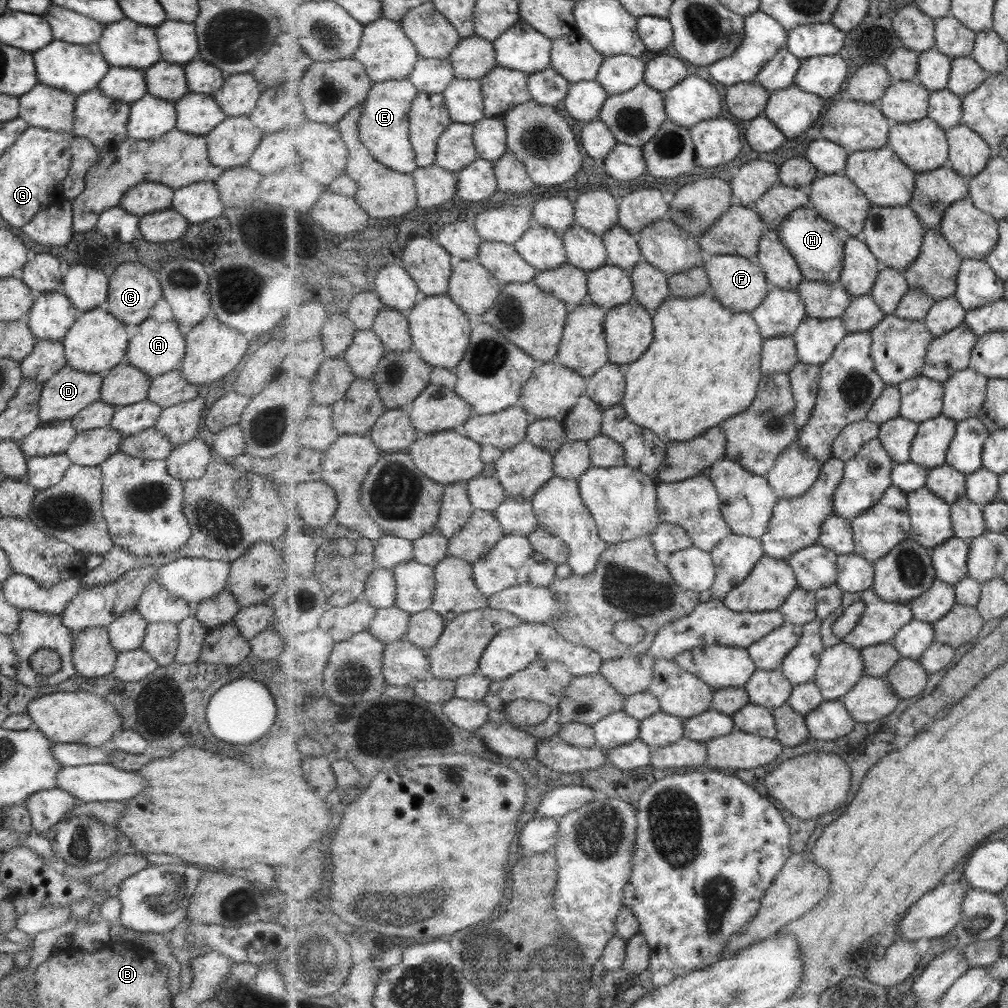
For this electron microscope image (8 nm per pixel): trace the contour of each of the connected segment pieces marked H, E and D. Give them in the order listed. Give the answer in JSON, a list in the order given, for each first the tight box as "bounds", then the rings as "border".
[{"bounds":[777,205,846,281],"border":[[[812,205],[787,215],[777,230],[785,246],[796,257],[804,278],[817,281],[839,281],[844,271],[846,236],[832,221],[825,220]]]},{"bounds":[360,78,419,175],"border":[[[410,78],[375,82],[368,99],[362,105],[360,118],[360,137],[367,150],[375,160],[385,164],[389,169],[408,175],[418,170],[416,152],[410,136],[409,115],[419,89]]]},{"bounds":[38,368,103,420],"border":[[[61,368],[42,385],[38,401],[38,419],[67,420],[89,404],[98,401],[103,375]]]}]

